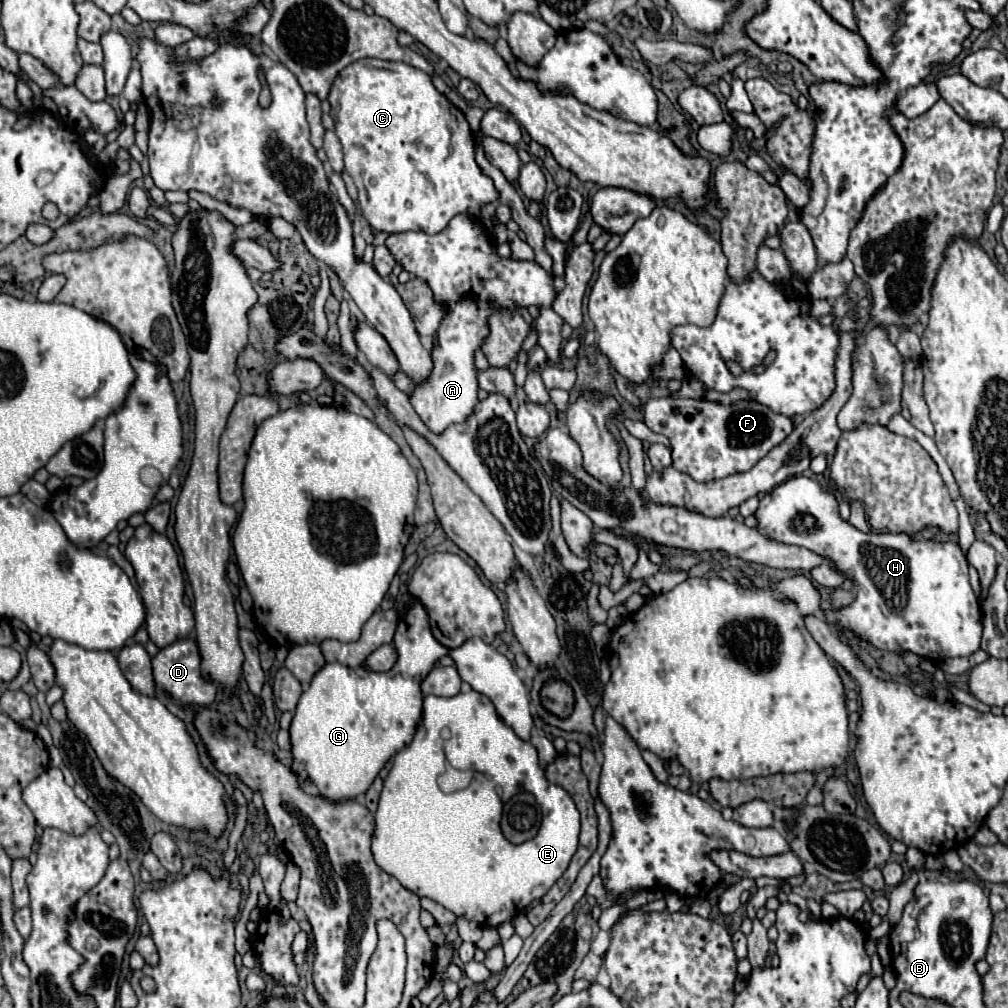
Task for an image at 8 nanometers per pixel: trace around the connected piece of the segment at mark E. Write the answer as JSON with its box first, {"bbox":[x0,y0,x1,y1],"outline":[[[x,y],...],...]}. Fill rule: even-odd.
{"bbox":[373,691,579,927],"outline":[[[477,691],[457,693],[453,697],[427,695],[423,699],[423,719],[421,731],[415,733],[411,745],[401,749],[393,757],[393,767],[385,779],[379,809],[375,813],[375,833],[373,833],[373,855],[375,863],[395,877],[405,889],[419,897],[433,899],[457,917],[465,917],[481,927],[499,927],[501,923],[513,919],[517,913],[525,911],[529,905],[539,901],[553,883],[565,873],[579,839],[579,813],[573,799],[565,789],[553,785],[545,779],[543,769],[537,763],[537,751],[531,743],[521,741],[513,729],[509,729],[497,715],[489,697]],[[445,761],[457,769],[471,769],[483,775],[475,775],[471,785],[455,791],[443,793],[437,787],[437,777],[443,773]],[[513,793],[533,793],[541,805],[543,821],[539,833],[521,843],[507,845],[501,833],[501,800],[507,802]]]}

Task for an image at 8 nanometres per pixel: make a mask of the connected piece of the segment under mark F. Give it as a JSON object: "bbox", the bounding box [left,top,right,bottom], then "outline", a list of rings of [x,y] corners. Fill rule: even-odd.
{"bbox":[643,397,793,483],"outline":[[[649,397],[643,413],[645,425],[669,439],[673,467],[701,483],[749,471],[793,431],[791,417],[773,413],[769,407],[753,399],[723,405],[705,399]]]}

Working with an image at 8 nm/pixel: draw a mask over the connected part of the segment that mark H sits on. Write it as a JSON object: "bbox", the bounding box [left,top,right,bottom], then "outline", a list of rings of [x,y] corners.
{"bbox":[755,477,981,663],"outline":[[[793,477],[787,483],[771,489],[761,501],[755,513],[757,531],[773,541],[807,547],[821,557],[833,561],[833,565],[847,575],[857,593],[855,600],[840,610],[825,610],[828,623],[841,631],[851,631],[869,645],[893,651],[893,653],[915,653],[919,657],[941,663],[949,657],[967,657],[979,649],[981,641],[981,609],[977,597],[969,585],[967,559],[957,543],[933,543],[913,541],[901,533],[861,533],[851,523],[839,517],[839,505],[835,497],[821,489],[821,485],[809,477]]]}

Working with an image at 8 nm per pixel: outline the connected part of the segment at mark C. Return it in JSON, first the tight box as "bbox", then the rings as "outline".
{"bbox":[329,59,497,233],"outline":[[[361,59],[347,65],[333,81],[329,91],[335,133],[343,145],[345,171],[359,189],[359,207],[375,231],[439,233],[451,217],[469,213],[481,217],[481,205],[497,201],[493,181],[475,163],[475,145],[465,115],[441,95],[431,77],[407,63],[381,59]]]}

